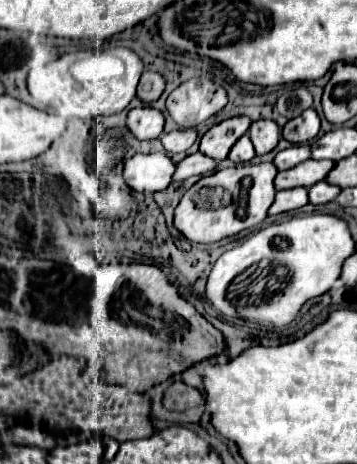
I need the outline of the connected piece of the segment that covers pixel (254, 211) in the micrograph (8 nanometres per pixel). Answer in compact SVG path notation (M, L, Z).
M263 162L263 164L223 168L209 176L199 178L179 200L173 214L173 226L189 242L197 244L219 242L225 236L257 226L267 216L267 210L275 198L275 188L273 188L275 174L277 168L273 166L273 162Z

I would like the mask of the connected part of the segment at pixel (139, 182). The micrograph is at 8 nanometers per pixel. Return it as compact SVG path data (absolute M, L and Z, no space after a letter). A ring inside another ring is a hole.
M135 154L123 164L123 180L125 184L143 194L165 190L171 184L171 176L175 170L175 162L165 154Z

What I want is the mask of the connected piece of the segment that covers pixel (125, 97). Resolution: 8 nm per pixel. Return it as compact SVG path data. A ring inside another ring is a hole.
M109 48L103 52L73 52L65 54L41 68L29 72L27 90L31 98L43 104L53 114L75 118L97 118L119 114L135 96L143 62L127 48Z

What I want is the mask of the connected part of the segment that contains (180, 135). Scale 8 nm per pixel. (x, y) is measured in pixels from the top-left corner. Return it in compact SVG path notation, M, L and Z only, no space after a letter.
M193 128L189 130L175 130L169 134L161 134L161 142L165 152L173 154L173 152L185 152L197 138L197 132Z

